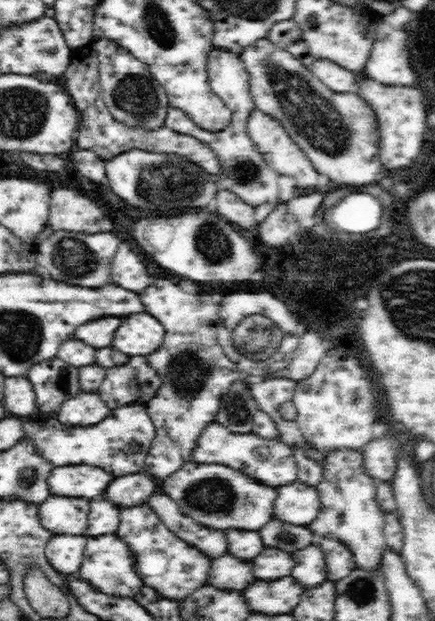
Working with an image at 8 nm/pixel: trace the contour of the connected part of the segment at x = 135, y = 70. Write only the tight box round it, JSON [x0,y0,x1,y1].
[91,37,170,130]

